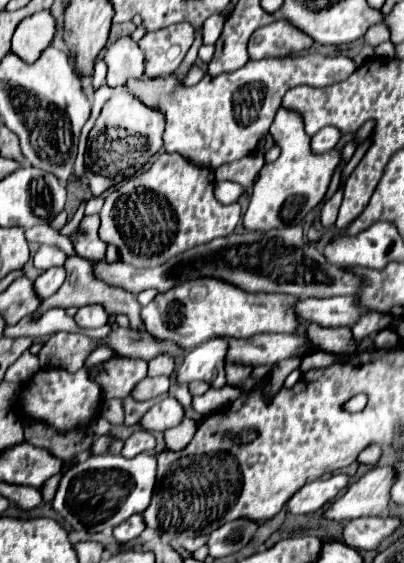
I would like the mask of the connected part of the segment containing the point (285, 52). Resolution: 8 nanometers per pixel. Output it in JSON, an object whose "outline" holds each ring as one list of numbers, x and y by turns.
{"outline":[[278,20,268,26,256,28,248,42,248,54,252,60,290,56,312,46,312,38,302,30,296,30,288,20]]}

